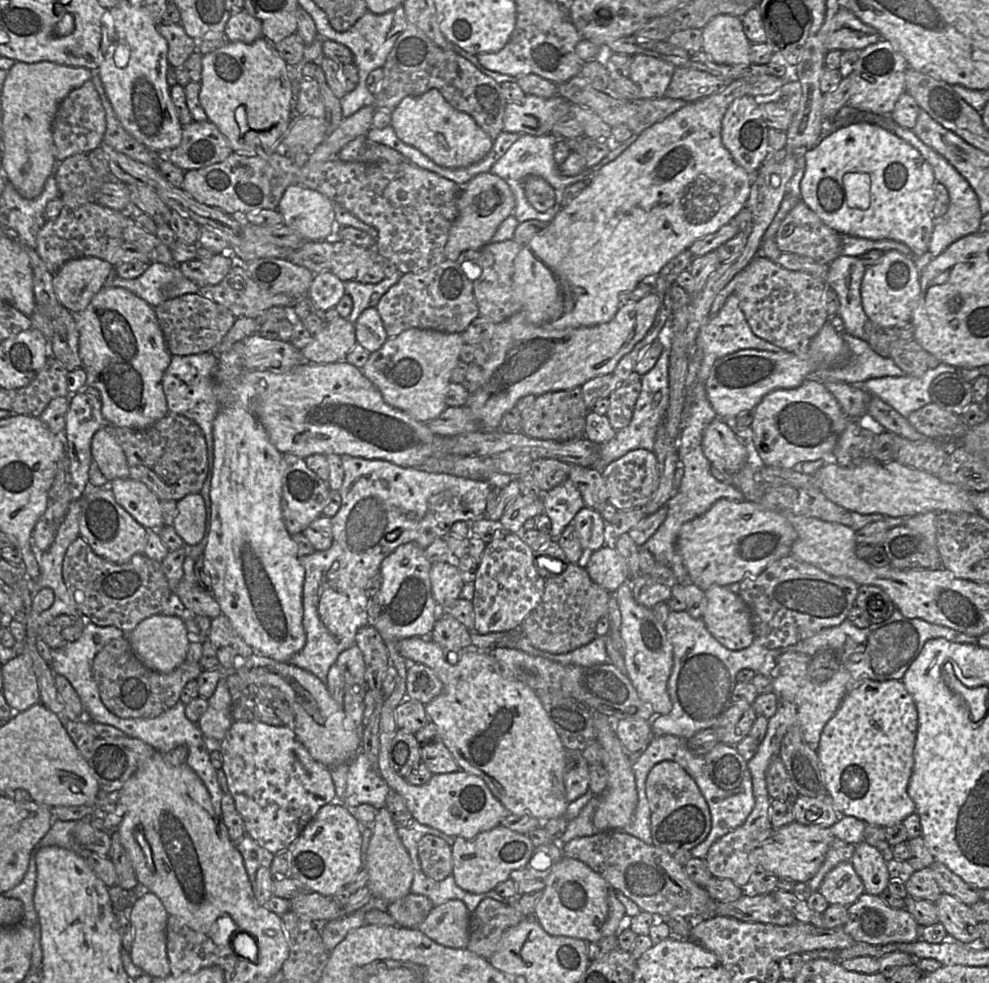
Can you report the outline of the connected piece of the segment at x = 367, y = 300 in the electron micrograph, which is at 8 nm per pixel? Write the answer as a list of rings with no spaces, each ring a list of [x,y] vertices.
[[[397,272],[390,277],[385,277],[376,284],[363,284],[356,280],[343,281],[345,295],[349,295],[353,308],[348,317],[343,318],[355,324],[361,312],[367,308],[376,307],[381,297],[396,284],[403,273]]]

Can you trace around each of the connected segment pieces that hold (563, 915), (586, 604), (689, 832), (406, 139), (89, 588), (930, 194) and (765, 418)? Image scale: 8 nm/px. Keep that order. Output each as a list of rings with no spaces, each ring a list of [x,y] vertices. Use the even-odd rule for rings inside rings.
[[[566,856],[552,867],[534,918],[550,935],[579,938],[586,943],[617,935],[627,920],[625,907],[612,886],[585,863]]]
[[[569,563],[561,574],[545,580],[542,598],[523,620],[520,626],[521,633],[533,647],[550,654],[565,654],[590,643],[597,636],[597,621],[606,616],[610,593],[594,583],[585,568],[578,564]]]
[[[671,760],[657,763],[647,776],[645,788],[654,846],[673,855],[678,850],[691,850],[706,839],[711,830],[710,810],[699,787],[683,767]]]
[[[437,89],[405,97],[390,115],[390,125],[401,141],[417,148],[444,168],[455,169],[474,164],[483,159],[493,145],[493,140],[473,117],[451,107]]]
[[[81,536],[65,553],[62,577],[73,605],[87,622],[115,626],[125,636],[144,619],[161,614],[172,593],[161,562],[136,554],[126,563],[115,564],[96,555]]]
[[[866,121],[852,122],[838,128],[805,155],[805,172],[800,183],[802,200],[828,227],[841,235],[869,240],[892,240],[905,244],[913,258],[927,251],[933,232],[935,177],[932,166],[921,153],[891,131]],[[845,173],[866,173],[870,177],[870,205],[866,210],[850,208],[847,204],[843,176]]]
[[[806,379],[797,388],[774,390],[754,408],[750,427],[756,459],[764,466],[786,469],[797,463],[832,459],[837,439],[848,420],[836,398],[821,382]]]

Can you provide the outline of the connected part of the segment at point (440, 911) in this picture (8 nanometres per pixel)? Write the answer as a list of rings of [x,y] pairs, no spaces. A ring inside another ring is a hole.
[[[452,899],[434,906],[417,927],[433,941],[450,948],[466,948],[470,938],[471,913],[463,901]]]

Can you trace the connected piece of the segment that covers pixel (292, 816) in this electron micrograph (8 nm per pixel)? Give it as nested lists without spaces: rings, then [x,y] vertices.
[[[233,721],[223,740],[212,747],[217,747],[221,753],[221,768],[227,779],[229,794],[243,819],[246,835],[272,854],[286,851],[322,806],[337,803],[329,768],[312,758],[292,727]]]

